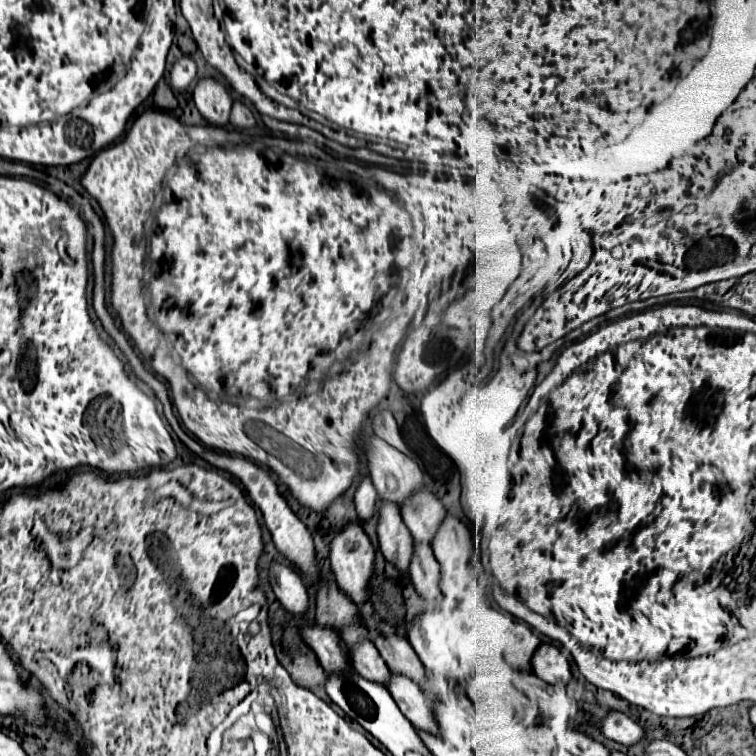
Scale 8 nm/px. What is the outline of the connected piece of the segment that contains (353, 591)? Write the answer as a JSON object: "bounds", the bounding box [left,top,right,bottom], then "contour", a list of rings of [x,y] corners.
{"bounds":[330,523,376,605],"contour":[[[358,523],[346,525],[332,541],[330,565],[332,565],[332,571],[336,575],[336,583],[338,583],[338,587],[342,587],[346,591],[346,595],[350,595],[350,599],[356,605],[362,605],[368,597],[370,579],[374,575],[374,557],[376,557],[374,547]]]}

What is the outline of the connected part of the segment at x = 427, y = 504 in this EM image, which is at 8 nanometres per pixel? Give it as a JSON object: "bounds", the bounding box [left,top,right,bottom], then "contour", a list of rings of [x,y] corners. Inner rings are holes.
{"bounds":[402,489,446,545],"contour":[[[428,489],[414,495],[412,503],[402,507],[402,519],[416,543],[432,545],[442,521],[446,517],[444,505]]]}

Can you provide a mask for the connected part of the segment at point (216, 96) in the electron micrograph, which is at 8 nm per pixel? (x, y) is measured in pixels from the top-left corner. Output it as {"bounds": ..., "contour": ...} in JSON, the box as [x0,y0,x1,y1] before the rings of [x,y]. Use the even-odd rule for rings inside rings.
{"bounds":[194,77,232,125],"contour":[[[204,77],[194,87],[194,103],[212,125],[226,125],[232,109],[232,97],[226,85],[212,77]]]}

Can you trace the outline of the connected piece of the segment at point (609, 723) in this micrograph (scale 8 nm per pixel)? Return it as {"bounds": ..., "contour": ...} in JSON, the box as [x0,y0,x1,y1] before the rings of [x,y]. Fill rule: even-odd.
{"bounds":[602,711,646,747],"contour":[[[616,711],[602,719],[602,733],[608,739],[618,741],[618,743],[622,743],[626,747],[636,745],[636,743],[644,741],[644,737],[646,737],[646,731],[644,731],[642,725],[632,721],[628,715],[616,713]]]}

